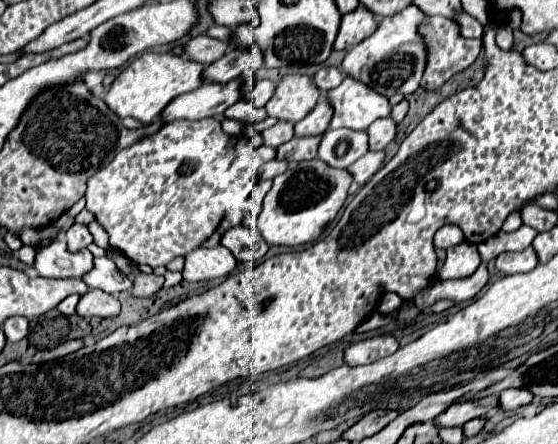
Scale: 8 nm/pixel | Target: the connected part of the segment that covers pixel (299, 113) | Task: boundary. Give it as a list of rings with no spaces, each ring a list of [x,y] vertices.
[[[288,74],[284,76],[274,90],[274,96],[268,100],[268,116],[278,120],[298,122],[302,120],[318,102],[320,90],[314,80],[306,74]]]

